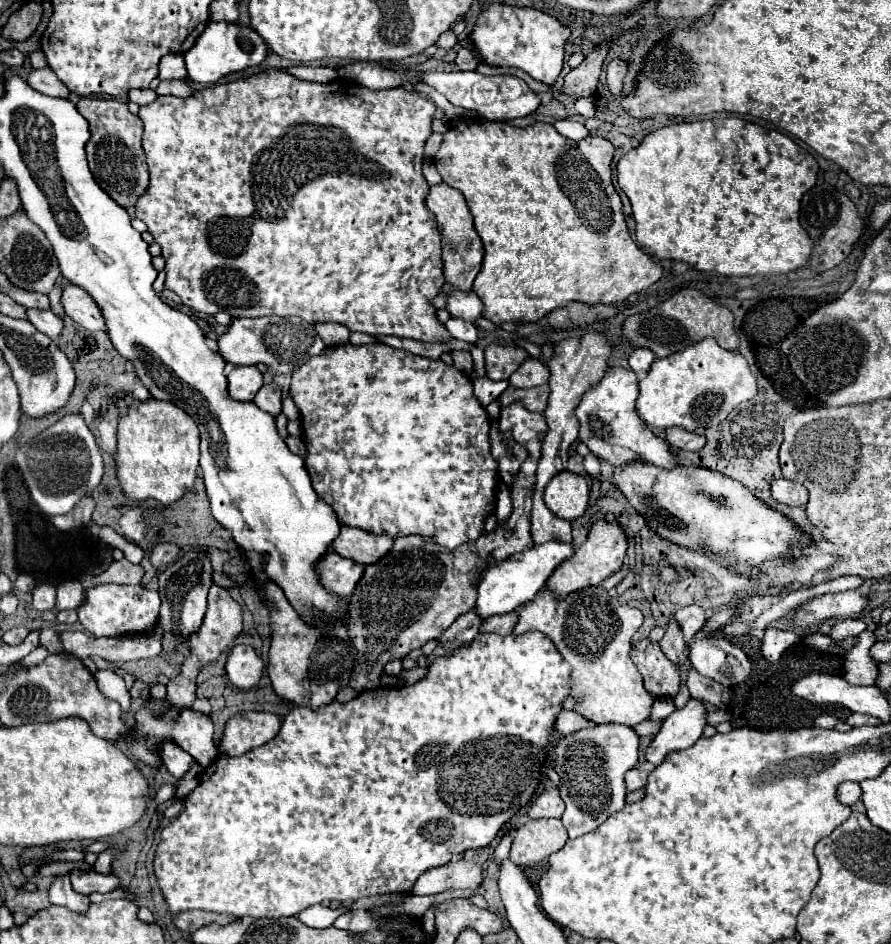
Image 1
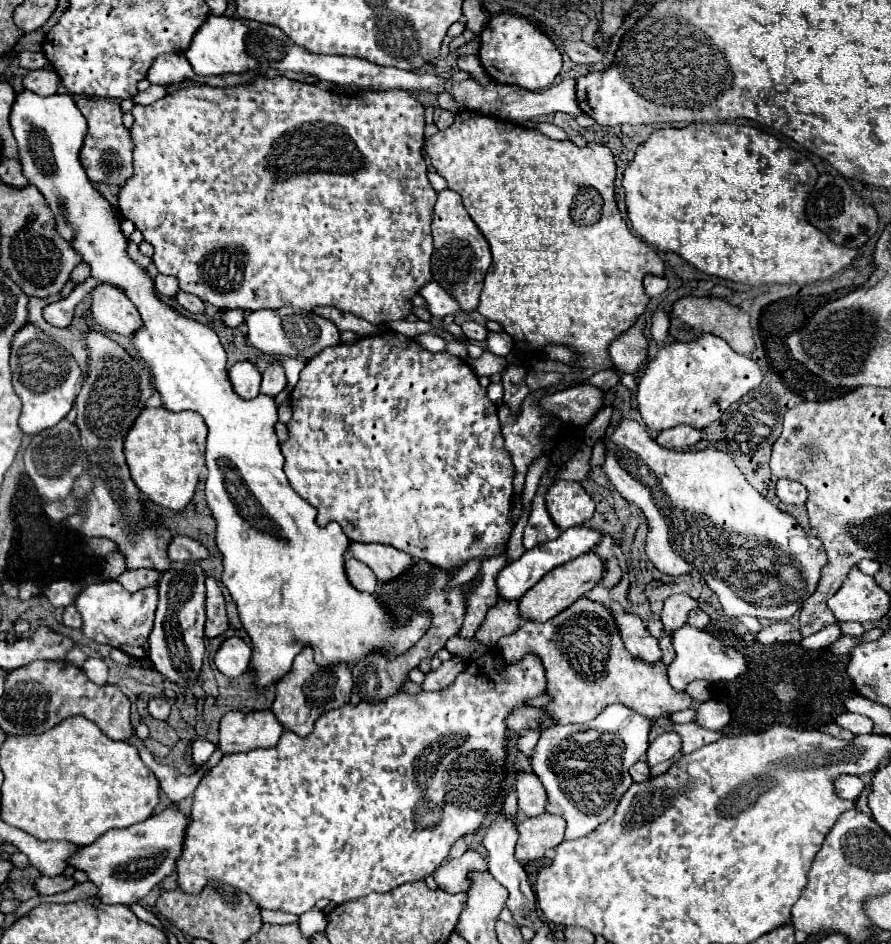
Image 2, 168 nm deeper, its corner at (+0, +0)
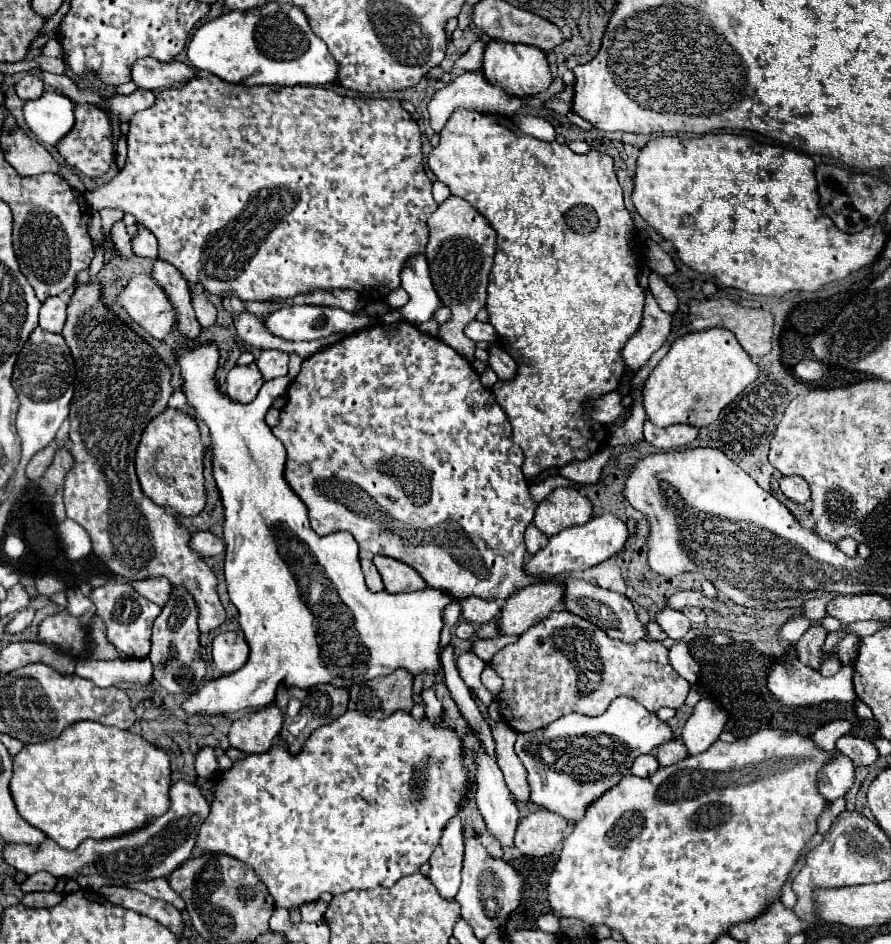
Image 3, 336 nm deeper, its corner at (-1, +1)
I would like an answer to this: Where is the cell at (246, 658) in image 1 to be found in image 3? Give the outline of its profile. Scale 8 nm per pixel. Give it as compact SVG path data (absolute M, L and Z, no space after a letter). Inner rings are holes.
M233 631L219 633L213 639L211 655L213 655L215 667L221 673L233 673L245 665L249 655L249 645L239 633L233 633Z

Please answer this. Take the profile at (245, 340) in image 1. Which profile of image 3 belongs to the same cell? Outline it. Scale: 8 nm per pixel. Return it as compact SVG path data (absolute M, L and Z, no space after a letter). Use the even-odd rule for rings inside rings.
M287 305L287 307L281 307L277 309L275 313L271 313L265 321L265 327L277 335L277 337L283 337L287 341L313 341L313 339L321 339L321 337L329 337L333 333L357 333L365 327L371 325L371 317L367 315L351 315L351 313L345 313L343 309L325 309L325 307L319 307L319 305Z

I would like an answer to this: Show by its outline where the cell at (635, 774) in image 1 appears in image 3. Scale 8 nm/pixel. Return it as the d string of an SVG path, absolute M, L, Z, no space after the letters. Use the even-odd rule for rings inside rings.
M641 755L633 763L631 773L637 777L647 777L647 775L653 775L657 771L657 767L659 767L659 761L655 759L655 755Z

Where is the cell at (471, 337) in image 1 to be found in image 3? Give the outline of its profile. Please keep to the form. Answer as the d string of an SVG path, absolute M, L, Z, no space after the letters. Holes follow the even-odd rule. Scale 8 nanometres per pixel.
M471 321L467 327L465 327L465 335L473 341L487 341L487 343L493 343L497 341L497 333L493 329L491 323L479 323L479 321Z

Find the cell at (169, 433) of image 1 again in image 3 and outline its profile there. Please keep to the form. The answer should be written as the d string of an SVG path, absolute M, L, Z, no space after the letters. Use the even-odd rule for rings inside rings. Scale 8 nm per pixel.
M167 407L143 431L141 443L135 453L137 477L143 493L155 505L171 509L177 515L199 515L207 503L203 479L203 455L205 449L199 439L197 423L185 411Z

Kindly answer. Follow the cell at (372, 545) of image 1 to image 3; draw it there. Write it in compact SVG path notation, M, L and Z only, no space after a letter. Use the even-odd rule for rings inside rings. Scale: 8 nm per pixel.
M377 555L373 561L375 561L377 571L383 577L385 591L405 593L405 591L427 589L427 583L423 581L423 577L417 571L413 571L409 565L391 557L383 557L383 555Z

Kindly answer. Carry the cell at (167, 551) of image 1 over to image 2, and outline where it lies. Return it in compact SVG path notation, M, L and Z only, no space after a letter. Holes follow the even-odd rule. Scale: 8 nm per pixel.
M174 536L170 546L168 546L168 558L170 558L170 562L172 560L176 560L176 562L202 560L206 556L208 556L208 550L200 542L192 540L188 536Z

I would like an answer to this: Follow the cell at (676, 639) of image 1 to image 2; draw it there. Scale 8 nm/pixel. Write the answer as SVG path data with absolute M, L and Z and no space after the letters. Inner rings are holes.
M676 594L676 596L670 596L666 602L664 602L664 610L660 614L660 620L664 624L664 632L666 636L672 634L672 630L680 628L680 624L686 624L686 618L688 618L688 612L692 608L696 608L698 602L694 598L690 598L688 594Z

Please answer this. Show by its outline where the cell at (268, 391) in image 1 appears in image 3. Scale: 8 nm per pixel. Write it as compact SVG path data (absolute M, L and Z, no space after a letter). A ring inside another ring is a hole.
M261 349L261 357L257 359L257 367L265 381L285 375L287 363L289 363L289 355L279 349Z

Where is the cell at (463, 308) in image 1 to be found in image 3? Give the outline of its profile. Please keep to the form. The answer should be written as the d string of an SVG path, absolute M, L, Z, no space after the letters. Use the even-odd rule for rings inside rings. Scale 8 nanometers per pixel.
M423 253L411 257L405 263L405 269L401 269L401 287L411 297L409 303L401 307L401 315L411 325L419 325L423 321L433 319L433 313L437 307L441 307L441 301L431 285L429 267Z

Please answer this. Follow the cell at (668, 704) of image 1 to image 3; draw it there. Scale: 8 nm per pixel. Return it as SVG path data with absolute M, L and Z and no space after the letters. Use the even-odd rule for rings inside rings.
M663 607L657 615L655 615L655 621L661 625L661 629L673 639L673 641L679 641L685 637L685 633L689 631L689 619L681 613L681 611L675 611L675 609L669 609L669 607Z

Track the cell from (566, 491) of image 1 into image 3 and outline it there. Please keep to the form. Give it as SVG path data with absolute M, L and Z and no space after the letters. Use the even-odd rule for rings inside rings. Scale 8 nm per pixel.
M561 487L539 503L533 523L541 533L553 537L567 527L587 523L591 519L591 509L593 505L585 495L571 487Z

